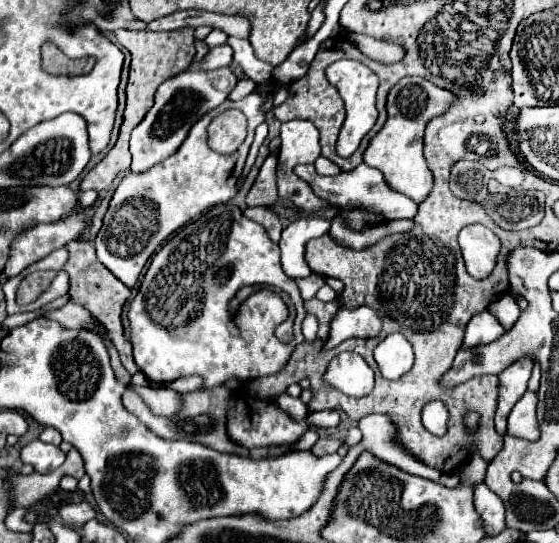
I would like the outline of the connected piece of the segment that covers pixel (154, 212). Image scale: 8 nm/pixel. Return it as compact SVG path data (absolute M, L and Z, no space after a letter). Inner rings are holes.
M252 92L250 96L232 102L226 100L222 106L210 110L206 116L202 116L188 132L184 144L164 162L152 166L146 172L132 172L128 170L126 176L120 180L108 212L104 216L104 224L94 240L94 248L98 254L98 260L128 288L132 288L148 262L148 258L156 252L156 248L178 228L184 224L196 220L212 206L218 206L222 202L230 202L236 196L236 170L238 176L242 174L248 148L254 140L254 128L264 122L264 114L260 112L264 98L258 92ZM228 108L238 108L248 118L248 136L242 142L242 146L228 154L216 154L206 146L206 126L214 116Z

